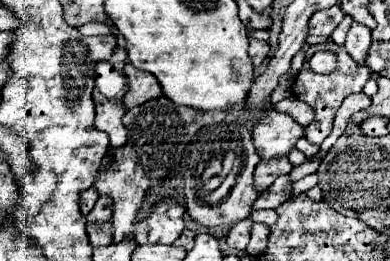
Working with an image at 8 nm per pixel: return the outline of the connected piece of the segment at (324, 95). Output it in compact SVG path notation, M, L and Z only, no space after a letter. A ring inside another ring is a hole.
M331 39L325 41L325 43L319 43L319 45L311 45L309 51L307 51L305 55L307 55L307 57L305 57L303 69L299 71L299 75L297 75L295 83L293 83L293 95L295 95L299 101L303 101L303 103L307 103L309 107L313 107L313 111L315 111L315 119L305 127L305 139L307 139L309 143L321 145L323 139L331 133L333 117L335 117L339 105L343 103L345 95L359 93L359 91L365 87L365 83L371 79L371 73L373 73L373 71L371 71L369 67L361 67L361 65L357 65L357 63L349 57L349 53L345 51L345 47L337 45L337 43L331 41ZM315 51L333 51L333 53L337 53L337 57L339 57L339 67L337 67L337 71L333 71L333 73L329 73L329 75L319 75L319 73L311 71L311 67L309 67L309 59L311 59L311 55L313 55Z

